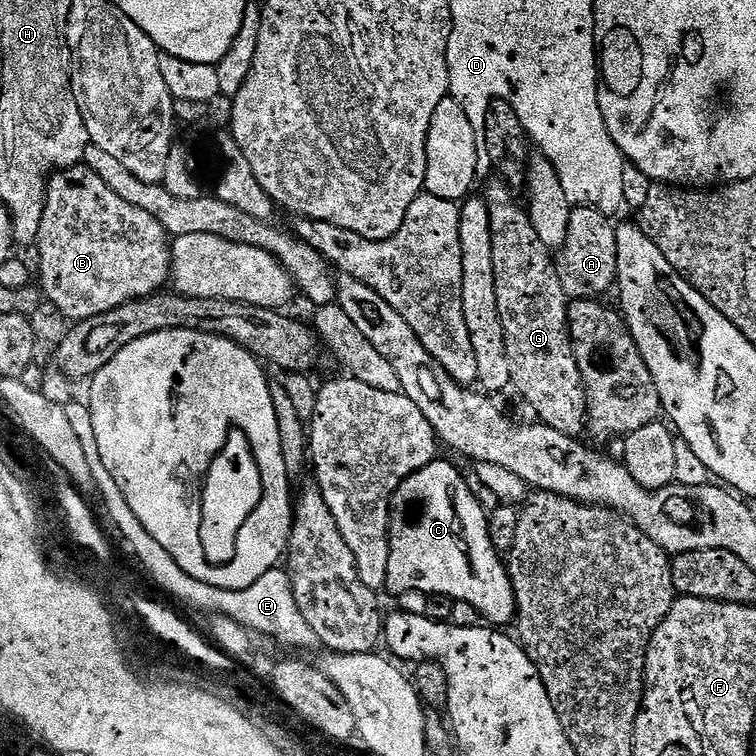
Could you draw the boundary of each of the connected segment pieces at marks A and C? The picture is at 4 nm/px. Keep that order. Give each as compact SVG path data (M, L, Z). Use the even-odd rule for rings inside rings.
M583 206L573 207L570 214L570 234L566 242L555 253L558 282L562 282L562 290L567 294L569 301L573 300L600 300L608 291L617 287L616 271L618 270L618 238L616 237L617 225L604 213L596 208Z
M437 458L429 462L426 466L422 466L422 470L418 470L410 478L406 478L398 486L398 490L392 496L392 509L390 509L390 526L388 527L388 541L390 542L390 566L388 567L388 586L389 593L401 594L408 591L418 591L427 594L429 597L435 596L452 596L453 601L461 600L462 602L470 602L470 606L474 606L474 610L480 612L481 617L489 625L504 626L500 624L513 623L516 620L516 595L514 594L514 586L512 579L508 577L508 569L505 561L502 559L501 553L497 552L496 547L490 540L488 516L486 508L480 505L478 497L472 493L470 485L464 481L464 476L451 464L448 460Z

